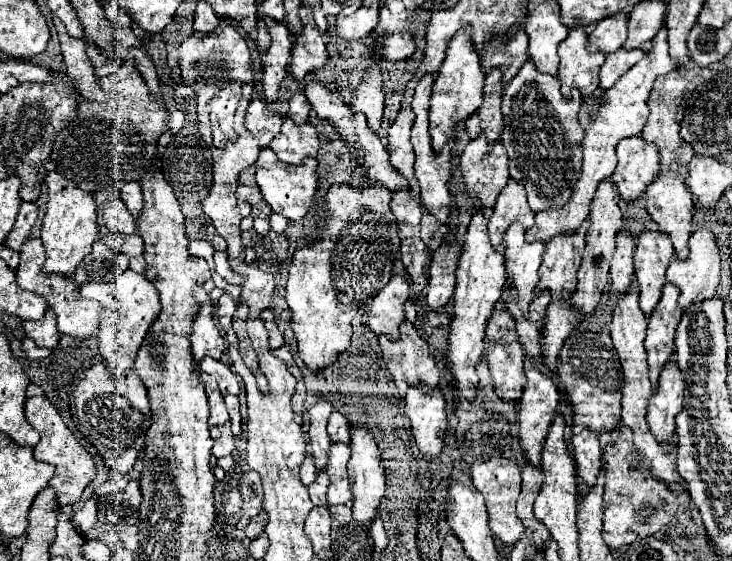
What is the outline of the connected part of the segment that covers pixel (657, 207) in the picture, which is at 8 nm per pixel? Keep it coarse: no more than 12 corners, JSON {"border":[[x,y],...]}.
{"border":[[699,66],[657,78],[641,132],[661,172],[649,218],[679,260],[689,256],[693,148],[679,136],[685,98],[715,76]]}

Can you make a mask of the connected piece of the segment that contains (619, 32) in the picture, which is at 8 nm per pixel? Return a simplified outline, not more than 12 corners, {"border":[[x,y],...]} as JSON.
{"border":[[627,14],[595,24],[587,50],[611,54],[627,40]]}

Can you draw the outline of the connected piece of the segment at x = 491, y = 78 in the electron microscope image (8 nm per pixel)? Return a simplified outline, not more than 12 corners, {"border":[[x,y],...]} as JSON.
{"border":[[501,72],[485,78],[483,104],[465,122],[467,136],[501,138]]}

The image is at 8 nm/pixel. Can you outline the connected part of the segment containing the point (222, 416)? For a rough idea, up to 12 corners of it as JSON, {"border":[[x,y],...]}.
{"border":[[209,374],[201,382],[209,402],[209,424],[225,424],[229,420],[225,402],[217,384]]}

